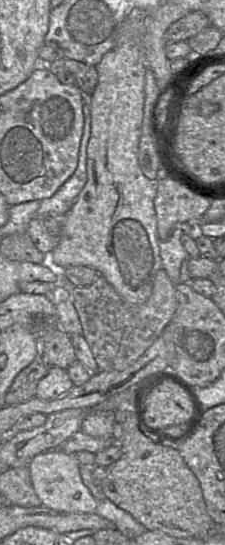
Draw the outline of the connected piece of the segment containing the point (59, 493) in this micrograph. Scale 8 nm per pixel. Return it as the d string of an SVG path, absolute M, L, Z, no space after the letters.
M60 449L36 455L27 465L31 483L43 506L66 513L94 513L97 500L84 485L80 475L80 462L75 455Z

